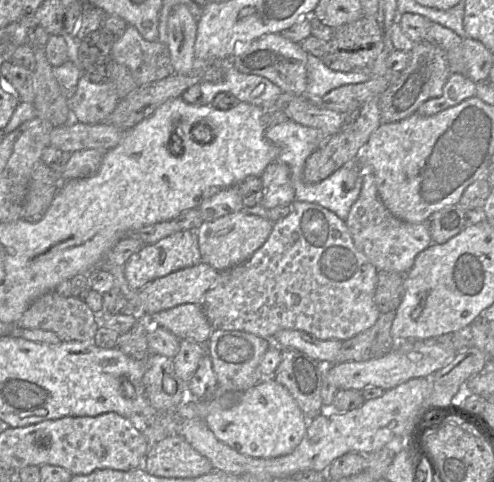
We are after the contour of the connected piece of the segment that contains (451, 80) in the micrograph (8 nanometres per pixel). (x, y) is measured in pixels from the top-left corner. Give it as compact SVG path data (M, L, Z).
M451 73L443 87L442 94L422 103L416 112L422 116L432 116L475 96L475 93L475 82L466 75Z

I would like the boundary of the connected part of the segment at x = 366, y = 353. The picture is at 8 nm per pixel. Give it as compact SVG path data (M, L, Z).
M396 311L381 313L375 324L354 337L341 341L336 363L348 361L367 361L379 358L396 347L391 334L392 322Z

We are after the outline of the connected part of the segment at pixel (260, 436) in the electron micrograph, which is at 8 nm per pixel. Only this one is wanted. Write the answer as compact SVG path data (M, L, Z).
M263 378L254 387L241 393L239 401L234 406L210 413L204 422L219 441L238 453L252 458L269 459L291 453L304 438L309 420L284 386L273 378Z

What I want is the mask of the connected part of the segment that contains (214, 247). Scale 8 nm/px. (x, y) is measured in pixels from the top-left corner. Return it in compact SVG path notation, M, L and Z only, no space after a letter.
M243 210L203 222L196 230L201 261L219 272L231 269L249 260L260 249L271 234L274 222Z

